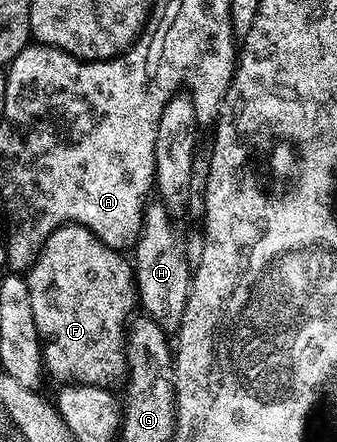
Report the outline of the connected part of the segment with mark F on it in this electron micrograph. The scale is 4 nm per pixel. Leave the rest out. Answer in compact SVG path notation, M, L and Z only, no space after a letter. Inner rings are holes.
M66 225L60 226L46 240L46 244L40 250L40 255L36 257L36 261L28 267L26 277L28 279L28 287L30 288L30 309L34 312L34 324L38 328L38 336L42 353L44 355L44 368L49 375L53 374L60 384L75 384L100 386L112 388L115 382L123 383L128 372L128 352L126 349L126 327L129 325L130 319L133 317L134 311L138 306L138 295L136 293L136 280L134 277L134 266L131 261L128 262L123 253L119 250L112 250L102 240L98 240L88 231L85 226Z

